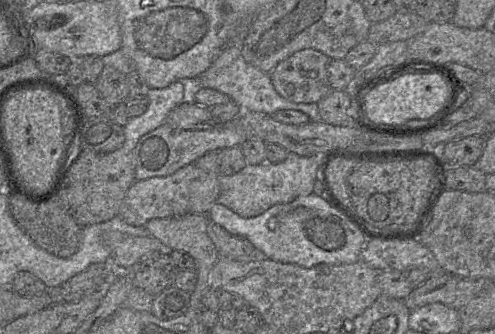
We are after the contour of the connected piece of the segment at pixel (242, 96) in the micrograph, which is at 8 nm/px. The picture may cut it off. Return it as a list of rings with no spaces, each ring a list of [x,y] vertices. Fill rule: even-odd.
[[[241,56],[230,65],[221,69],[212,78],[200,78],[202,88],[212,88],[226,94],[236,102],[243,111],[273,114],[279,110],[297,110],[305,113],[311,121],[320,120],[317,103],[294,103],[278,94],[275,90],[270,74],[247,63]]]

